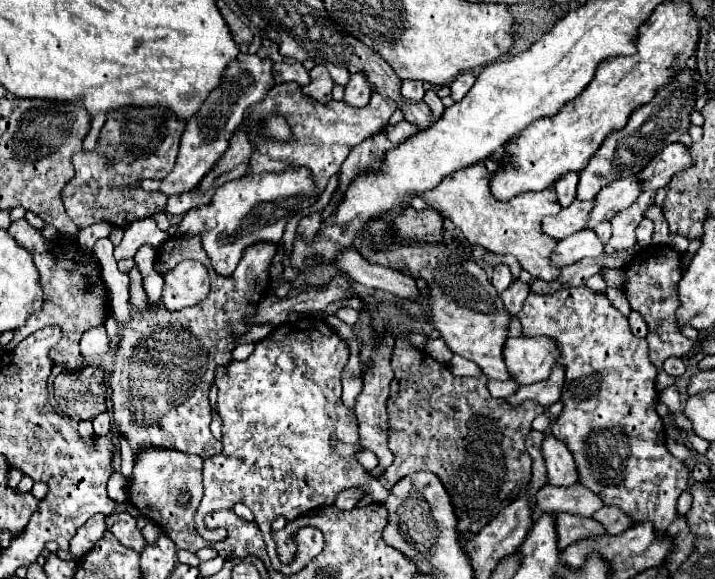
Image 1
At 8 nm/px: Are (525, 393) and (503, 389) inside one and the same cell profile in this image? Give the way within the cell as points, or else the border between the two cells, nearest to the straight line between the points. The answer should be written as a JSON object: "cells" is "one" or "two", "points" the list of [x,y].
{"cells":"two","points":[[506,399],[507,397],[509,397],[509,395],[512,395],[512,392],[515,392],[520,386]]}

